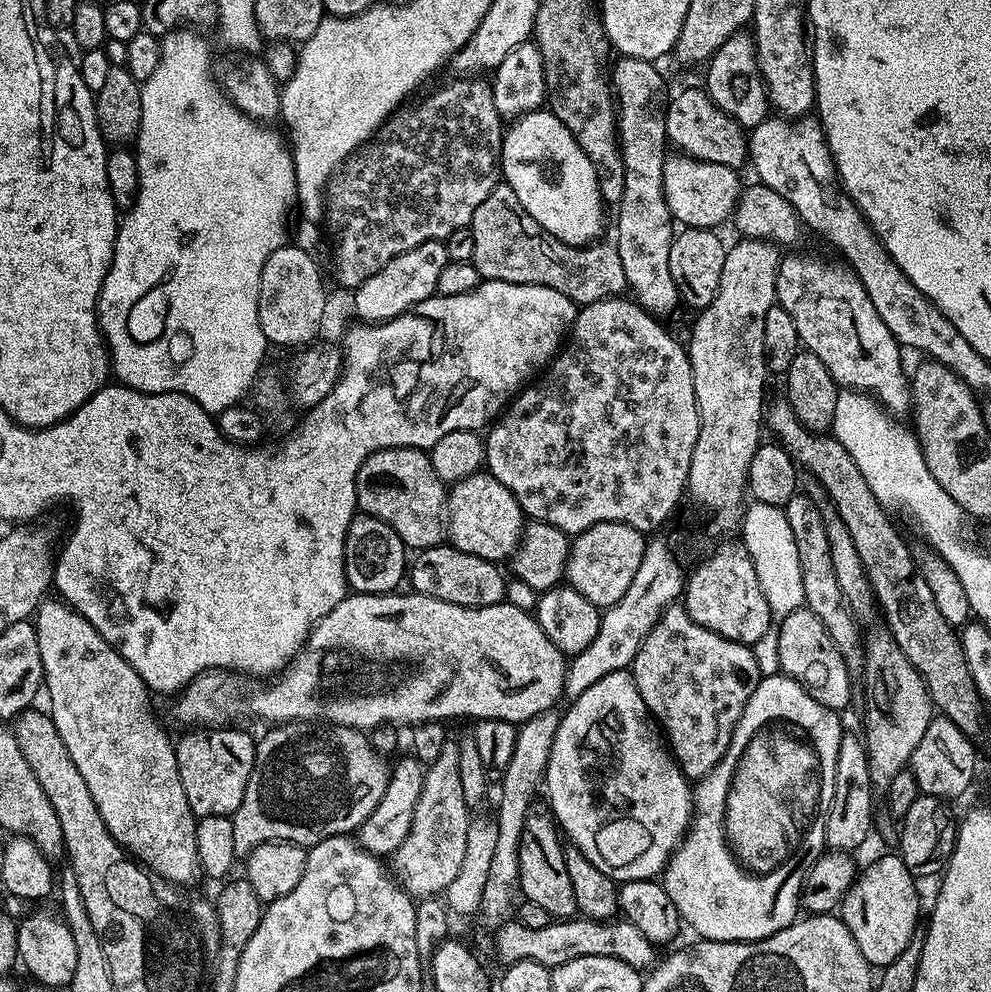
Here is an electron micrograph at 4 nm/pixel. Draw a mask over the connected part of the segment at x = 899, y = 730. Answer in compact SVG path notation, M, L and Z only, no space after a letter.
M887 626L867 629L864 636L864 732L862 739L868 749L870 782L877 789L887 790L890 778L909 767L926 726L934 719L934 705L926 682L918 670L902 654L894 634Z

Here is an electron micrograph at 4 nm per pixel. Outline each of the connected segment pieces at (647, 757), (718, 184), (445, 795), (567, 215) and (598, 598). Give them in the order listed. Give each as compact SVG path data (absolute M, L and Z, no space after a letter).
M631 671L606 674L606 678L598 678L590 690L586 690L576 701L567 705L568 713L560 716L560 725L554 734L554 742L548 759L548 769L544 771L544 784L548 788L548 804L561 833L568 836L571 843L584 855L602 874L610 879L623 882L625 880L650 880L659 877L663 873L664 865L668 863L668 857L676 850L677 844L684 839L694 811L694 792L690 787L690 781L684 775L672 755L661 729L655 719L650 715L646 702L642 702L642 694L638 694L638 686L632 680Z
M669 155L664 161L664 197L673 221L684 228L719 229L719 224L733 215L742 191L737 169L695 160L692 156L675 155Z
M448 742L442 746L438 758L427 765L410 834L406 834L402 846L390 857L391 875L409 896L436 898L446 892L466 855L469 821L470 809L462 798L462 778L458 778L458 747Z
M537 110L527 112L524 116L513 119L504 132L504 141L500 147L500 171L503 183L518 194L518 202L522 202L522 210L542 226L544 232L554 234L567 244L587 246L601 239L600 231L604 228L604 208L606 201L598 190L598 178L590 158L578 146L574 134L558 122L558 118L551 110Z
M602 522L590 526L571 541L566 567L567 583L601 610L614 606L614 602L626 594L626 589L638 571L645 543L645 533L628 524Z

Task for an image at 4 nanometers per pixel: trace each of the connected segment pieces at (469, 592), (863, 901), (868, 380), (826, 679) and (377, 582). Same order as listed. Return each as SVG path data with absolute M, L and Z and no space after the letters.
M448 542L417 551L415 556L416 561L413 564L411 561L410 564L413 593L442 598L442 602L454 602L454 606L463 608L481 608L505 603L506 577L496 569L499 567L493 561L460 552Z
M898 854L892 856L880 856L868 869L861 871L856 877L856 881L850 886L850 890L838 909L844 925L850 930L854 942L858 942L858 950L862 950L862 958L866 958L868 963L873 966L883 966L894 962L902 950L910 942L914 930L918 926L916 920L920 916L920 896L916 893L917 877L913 876L910 870L902 862Z
M785 255L780 261L776 279L776 303L782 310L786 310L786 314L790 314L801 345L813 352L821 360L822 366L826 366L826 370L830 370L830 378L834 378L837 386L844 390L870 390L871 395L893 414L909 411L912 390L906 372L904 376L904 364L900 361L902 346L894 334L886 330L886 322L882 322L878 310L874 310L870 294L866 294L862 282L847 264L831 264L820 256Z
M805 606L779 621L775 633L778 638L780 672L798 681L814 699L822 702L822 706L844 710L852 700L854 676L848 671L842 654L838 654L826 626L822 626L822 622L818 622L816 615Z
M363 514L353 516L344 539L344 573L349 589L356 594L365 592L375 596L395 593L400 579L406 576L404 555L406 549L402 538L398 538L386 522Z

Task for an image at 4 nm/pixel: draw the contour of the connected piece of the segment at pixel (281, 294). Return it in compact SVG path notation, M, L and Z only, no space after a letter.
M288 242L266 258L258 290L258 322L269 345L281 344L284 348L296 350L313 343L319 337L316 335L320 332L320 323L327 308L324 276L315 258L306 249L295 248L292 242Z

